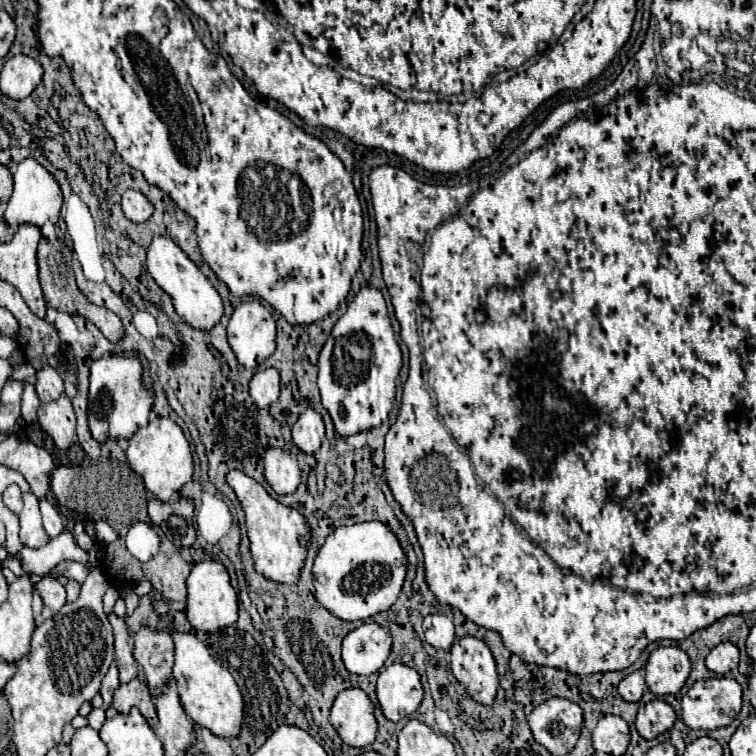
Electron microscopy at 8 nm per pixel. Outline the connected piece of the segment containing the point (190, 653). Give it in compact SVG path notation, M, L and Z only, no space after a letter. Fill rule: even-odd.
M173 633L173 641L175 641L173 677L177 681L179 699L187 717L199 723L201 727L207 727L217 737L239 735L243 721L243 697L231 673L213 661L205 643L201 643L197 637Z

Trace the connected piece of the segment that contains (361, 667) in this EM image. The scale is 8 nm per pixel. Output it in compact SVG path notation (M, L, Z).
M363 623L343 639L343 663L349 673L371 675L383 667L391 651L391 633L377 623Z

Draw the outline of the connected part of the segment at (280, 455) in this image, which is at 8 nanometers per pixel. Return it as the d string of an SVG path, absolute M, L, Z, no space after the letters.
M269 449L265 453L265 479L279 495L295 493L301 479L297 459L283 449Z

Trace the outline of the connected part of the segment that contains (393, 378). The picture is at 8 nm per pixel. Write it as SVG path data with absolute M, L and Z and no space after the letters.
M363 287L355 299L349 303L345 315L335 323L331 337L321 349L319 357L319 377L317 385L321 391L321 403L329 411L335 431L341 437L355 435L367 429L379 427L383 421L387 421L393 405L395 405L395 391L397 391L397 377L401 369L401 349L395 339L391 321L387 317L387 305L379 289Z

